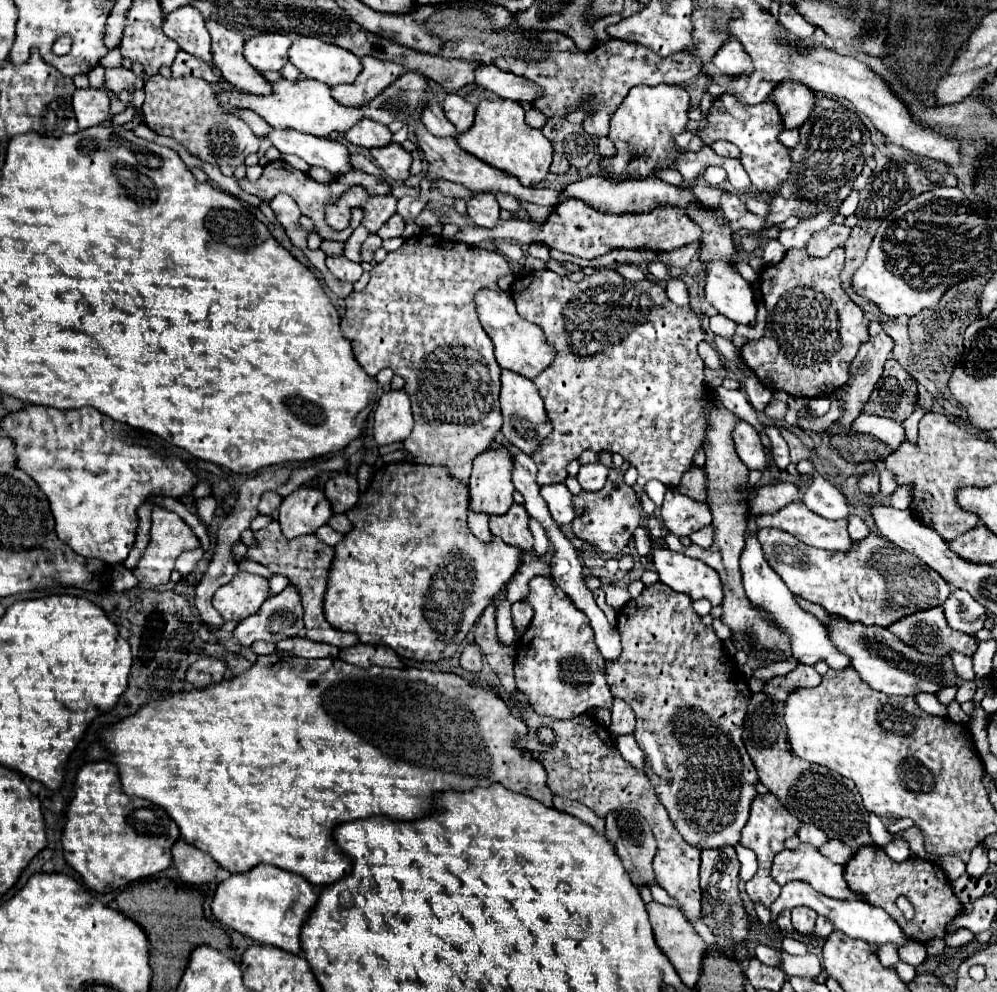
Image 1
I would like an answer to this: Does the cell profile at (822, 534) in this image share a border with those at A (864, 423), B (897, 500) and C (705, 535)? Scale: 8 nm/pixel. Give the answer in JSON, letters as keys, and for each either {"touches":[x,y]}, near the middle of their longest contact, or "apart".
{"A":"apart","B":"apart","C":"apart"}

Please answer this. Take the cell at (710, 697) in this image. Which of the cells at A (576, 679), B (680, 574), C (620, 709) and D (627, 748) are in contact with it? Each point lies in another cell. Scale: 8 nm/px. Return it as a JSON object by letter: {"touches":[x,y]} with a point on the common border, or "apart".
{"A":{"touches":[606,680]},"B":{"touches":[676,591]},"C":{"touches":[630,709]},"D":{"touches":[641,750]}}

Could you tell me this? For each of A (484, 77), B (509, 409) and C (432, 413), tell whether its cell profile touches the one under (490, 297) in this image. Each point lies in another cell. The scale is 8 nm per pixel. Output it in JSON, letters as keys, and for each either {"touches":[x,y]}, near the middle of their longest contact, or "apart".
{"A":"apart","B":{"touches":[518,373]},"C":{"touches":[482,326]}}

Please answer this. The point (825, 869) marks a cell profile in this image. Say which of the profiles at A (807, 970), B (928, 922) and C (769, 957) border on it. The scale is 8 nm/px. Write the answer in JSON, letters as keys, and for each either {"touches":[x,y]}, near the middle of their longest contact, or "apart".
{"A":"apart","B":{"touches":[850,887]},"C":"apart"}

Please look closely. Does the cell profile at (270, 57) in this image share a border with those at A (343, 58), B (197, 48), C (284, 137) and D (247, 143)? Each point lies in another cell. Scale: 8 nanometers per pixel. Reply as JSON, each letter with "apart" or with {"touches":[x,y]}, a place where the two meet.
{"A":{"touches":[288,49]},"B":"apart","C":"apart","D":"apart"}

